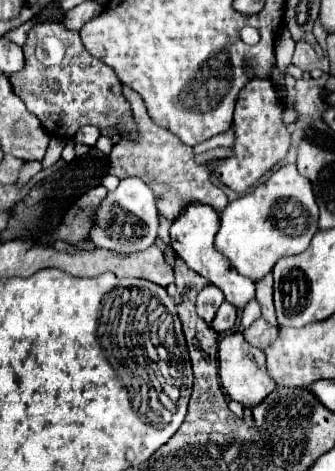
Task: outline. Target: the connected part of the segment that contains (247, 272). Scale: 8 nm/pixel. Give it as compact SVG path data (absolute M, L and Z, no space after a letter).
M286 164L250 194L240 196L226 206L226 210L220 214L216 248L240 274L258 282L258 278L264 278L264 274L272 272L274 264L282 256L304 252L316 232L318 204L312 184L308 178L296 172L296 164Z

